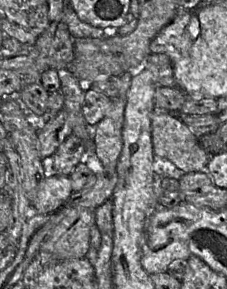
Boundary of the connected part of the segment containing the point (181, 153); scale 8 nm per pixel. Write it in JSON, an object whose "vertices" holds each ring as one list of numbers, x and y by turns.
{"vertices":[[156,108,151,118,151,136,154,154,165,161,166,168,161,168,163,177,178,177,179,174,205,171,210,155,178,115]]}

